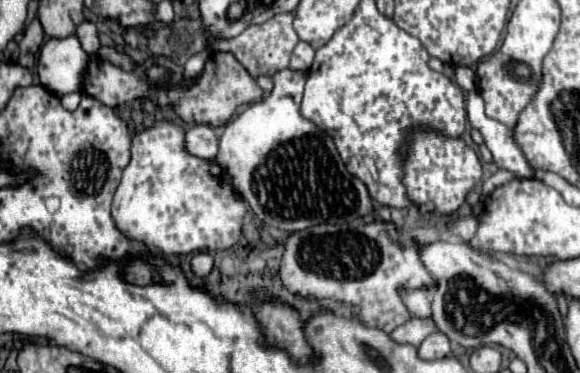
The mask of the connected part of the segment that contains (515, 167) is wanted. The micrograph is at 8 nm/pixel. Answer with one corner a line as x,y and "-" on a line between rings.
476,90
468,92
466,110
468,110
470,126
480,130
486,146
490,148
490,152
492,152
492,156
500,168
512,170
518,178
534,176
534,170
530,168
524,154
520,152
518,144
514,142
512,130
484,114
484,100

